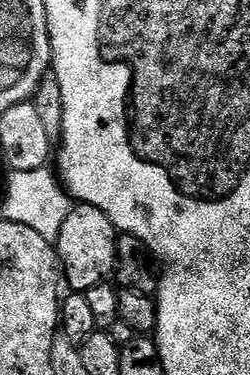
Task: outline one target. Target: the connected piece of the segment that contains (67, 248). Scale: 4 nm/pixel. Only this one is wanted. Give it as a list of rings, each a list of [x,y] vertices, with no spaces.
[[[87,203],[71,206],[60,227],[56,250],[65,282],[69,285],[71,283],[75,292],[85,293],[97,283],[107,282],[113,276],[119,234],[118,228],[112,225],[110,218],[100,209]]]

